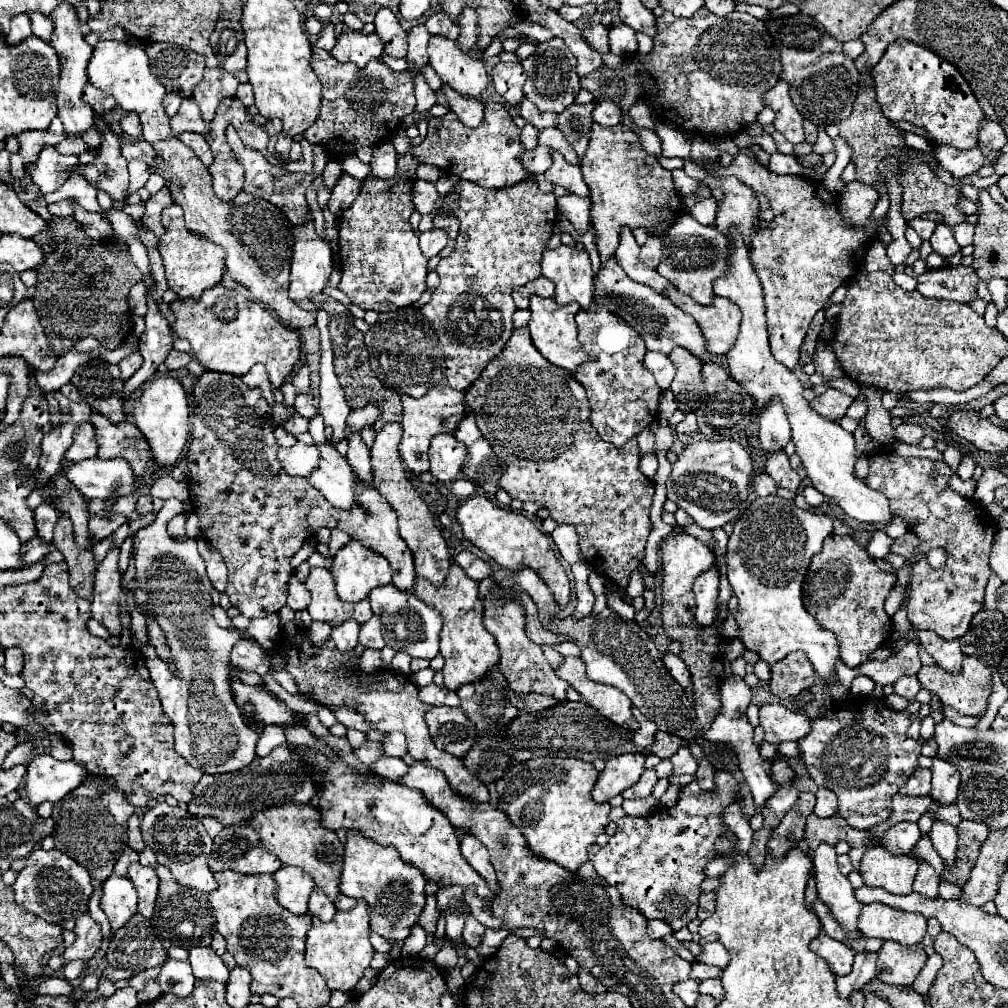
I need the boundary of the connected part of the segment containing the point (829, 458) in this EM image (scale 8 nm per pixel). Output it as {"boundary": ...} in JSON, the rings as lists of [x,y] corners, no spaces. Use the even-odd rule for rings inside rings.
{"boundary":[[[744,242],[732,244],[732,252],[730,252],[728,262],[730,262],[730,270],[728,270],[728,274],[724,274],[722,278],[718,278],[714,282],[714,290],[716,290],[716,296],[730,298],[742,310],[742,324],[740,324],[738,340],[736,340],[734,348],[726,354],[730,374],[736,378],[736,382],[740,382],[744,386],[744,390],[750,396],[754,396],[756,410],[762,406],[762,402],[766,402],[772,396],[782,398],[786,414],[788,414],[788,422],[792,426],[792,440],[796,444],[796,454],[800,456],[800,460],[808,472],[808,478],[818,492],[822,492],[826,498],[838,500],[838,506],[844,510],[844,514],[848,514],[854,520],[872,524],[876,528],[888,526],[894,518],[890,512],[890,506],[888,506],[888,498],[878,490],[872,490],[864,480],[860,480],[854,474],[854,464],[858,460],[854,434],[846,432],[838,422],[830,422],[830,420],[822,418],[820,414],[816,414],[816,410],[812,410],[810,402],[802,396],[804,386],[796,378],[796,374],[792,374],[786,366],[782,366],[780,362],[774,360],[770,346],[768,346],[766,316],[764,316],[766,308],[762,302],[762,286],[760,286],[760,280],[752,268],[750,252],[744,246]]]}

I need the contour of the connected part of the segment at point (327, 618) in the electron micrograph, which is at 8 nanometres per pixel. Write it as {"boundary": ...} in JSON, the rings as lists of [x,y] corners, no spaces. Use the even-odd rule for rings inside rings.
{"boundary":[[[310,568],[310,574],[306,578],[306,588],[312,594],[312,602],[308,606],[312,620],[322,620],[322,622],[328,622],[330,626],[338,626],[340,622],[354,618],[360,624],[364,624],[374,614],[368,598],[360,602],[340,600],[334,590],[332,574],[326,568]]]}

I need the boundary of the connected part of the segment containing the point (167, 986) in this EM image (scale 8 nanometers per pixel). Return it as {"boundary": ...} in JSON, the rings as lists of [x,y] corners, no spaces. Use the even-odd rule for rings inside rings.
{"boundary":[[[168,960],[158,976],[162,994],[174,994],[178,998],[188,998],[194,990],[194,974],[188,962],[182,960]]]}

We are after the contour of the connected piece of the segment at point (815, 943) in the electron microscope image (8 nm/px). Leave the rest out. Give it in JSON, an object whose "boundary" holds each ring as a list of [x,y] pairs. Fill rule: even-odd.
{"boundary":[[[820,934],[818,938],[812,940],[812,950],[824,958],[832,972],[836,972],[838,976],[846,976],[852,972],[852,960],[854,960],[854,950],[850,946],[846,946],[844,942],[838,942],[826,934]]]}

